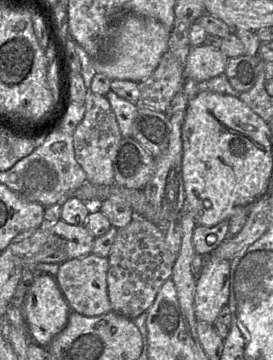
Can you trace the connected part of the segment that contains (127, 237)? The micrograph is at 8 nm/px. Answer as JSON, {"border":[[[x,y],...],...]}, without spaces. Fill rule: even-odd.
{"border":[[[133,212],[131,222],[117,229],[108,256],[107,286],[112,311],[131,320],[145,313],[165,281],[171,279],[175,259],[166,247],[164,233]]]}

